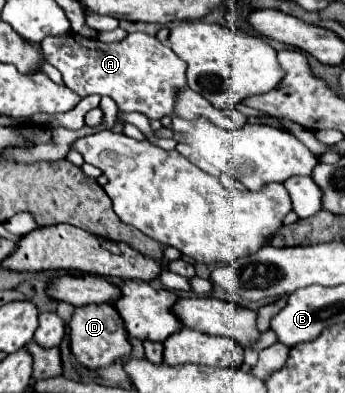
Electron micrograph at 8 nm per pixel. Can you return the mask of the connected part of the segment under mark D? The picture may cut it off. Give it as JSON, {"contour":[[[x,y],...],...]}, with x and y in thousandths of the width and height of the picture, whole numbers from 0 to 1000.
{"contour":[[[299,771],[299,776],[217,781],[217,796],[200,817],[200,837],[206,837],[206,893],[223,908],[223,919],[246,929],[252,939],[281,944],[281,939],[328,929],[333,919],[380,908],[386,883],[374,873],[362,822],[328,776]]]}

